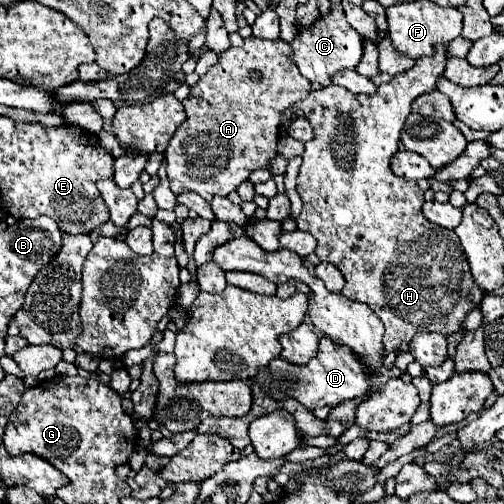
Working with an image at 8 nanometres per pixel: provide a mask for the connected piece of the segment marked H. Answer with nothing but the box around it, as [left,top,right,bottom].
[296,44,482,350]

